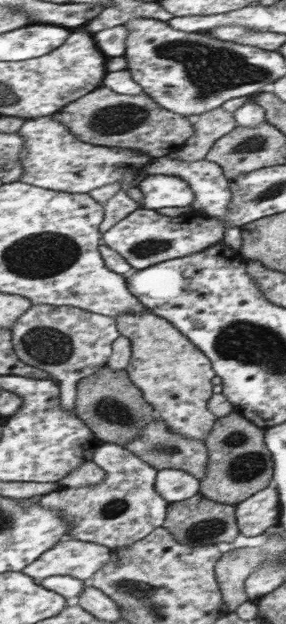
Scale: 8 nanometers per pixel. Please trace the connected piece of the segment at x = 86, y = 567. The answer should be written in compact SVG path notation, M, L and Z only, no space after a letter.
M64 539L35 563L27 565L23 572L35 581L50 576L70 576L88 581L109 559L110 551L104 545Z

